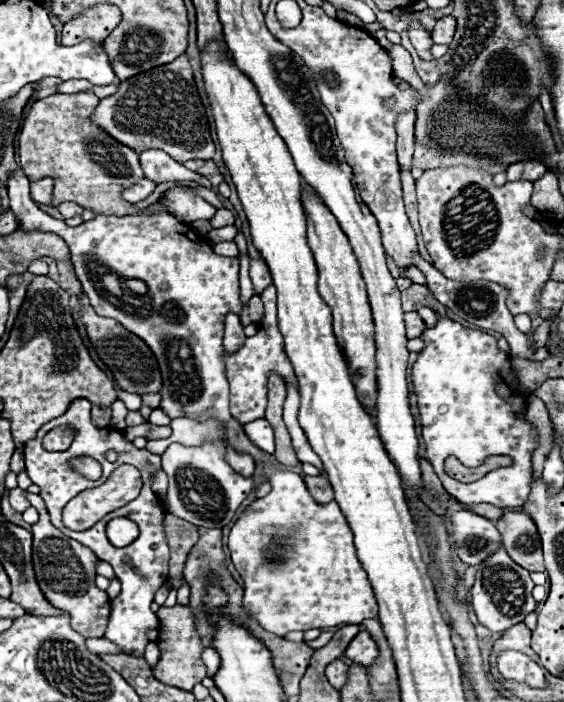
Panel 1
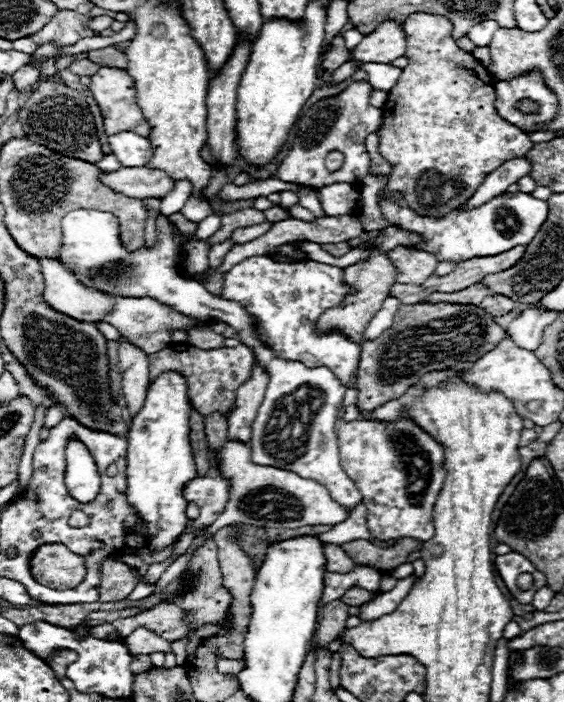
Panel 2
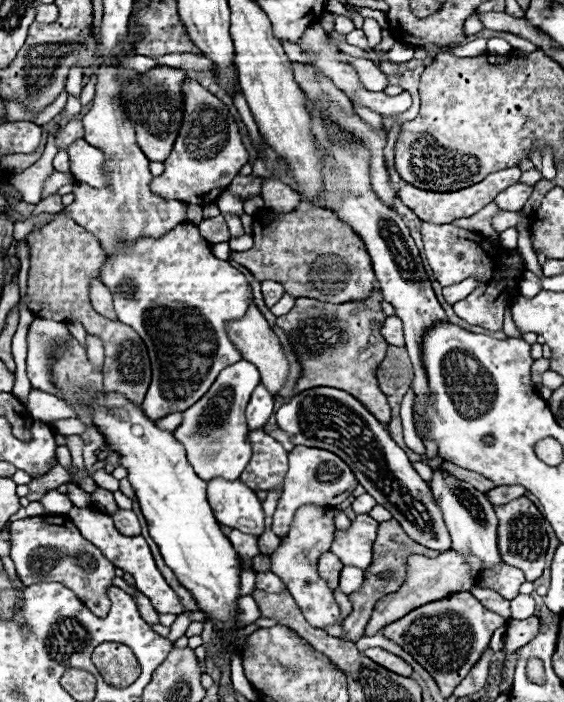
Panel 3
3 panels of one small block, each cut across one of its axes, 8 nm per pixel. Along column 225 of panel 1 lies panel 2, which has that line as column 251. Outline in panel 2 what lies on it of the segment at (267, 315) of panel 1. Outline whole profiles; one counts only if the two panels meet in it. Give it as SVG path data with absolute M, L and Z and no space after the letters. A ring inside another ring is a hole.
M170 344L168 348L150 354L148 356L148 370L150 370L150 380L156 378L160 372L166 370L176 370L186 376L188 380L188 396L202 416L210 412L224 412L228 414L230 408L234 406L234 392L236 388L250 378L252 370L252 350L244 344L236 348L216 348L216 350L200 350L196 346L186 346L186 344Z

